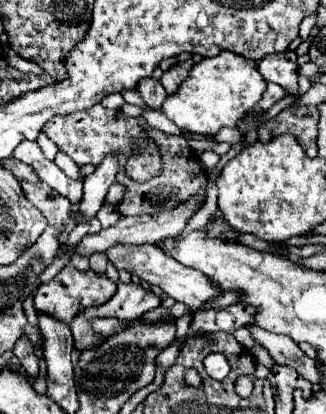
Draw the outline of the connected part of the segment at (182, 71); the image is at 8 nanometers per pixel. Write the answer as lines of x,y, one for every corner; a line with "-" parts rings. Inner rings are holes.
184,61
184,63
178,63
174,65
170,71
166,71
162,77
160,77
160,83
164,85
164,89
168,91
168,95
174,95
178,91
178,87
182,85
182,81
188,77
188,71
192,69
192,61

